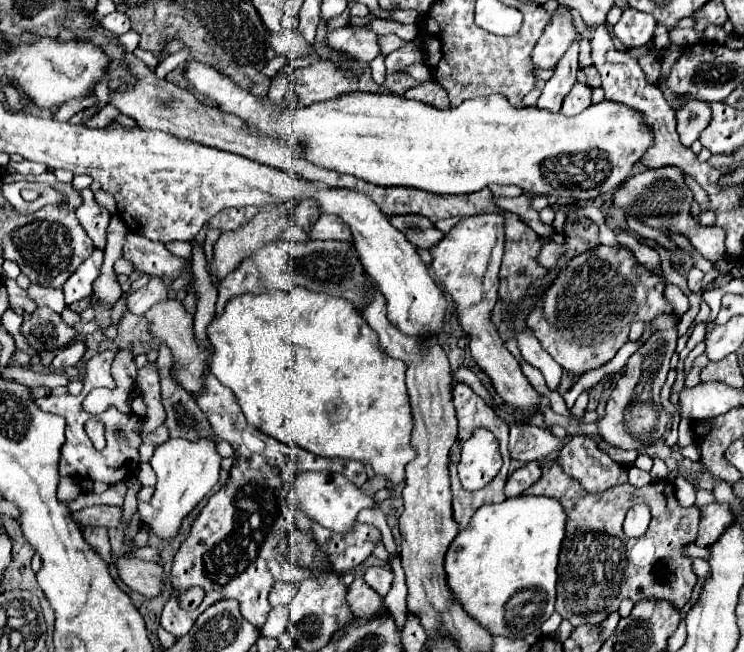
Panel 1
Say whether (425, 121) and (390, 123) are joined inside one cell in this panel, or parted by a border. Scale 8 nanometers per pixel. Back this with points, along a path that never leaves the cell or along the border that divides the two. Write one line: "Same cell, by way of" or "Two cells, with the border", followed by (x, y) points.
Same cell, by way of (389, 128)

